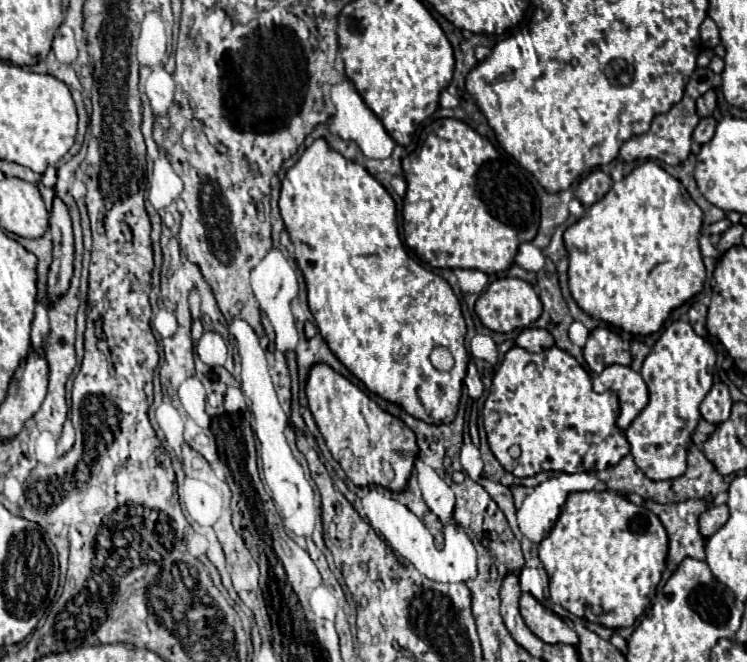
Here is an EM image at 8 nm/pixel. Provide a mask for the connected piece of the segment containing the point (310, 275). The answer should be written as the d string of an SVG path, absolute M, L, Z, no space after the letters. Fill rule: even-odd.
M318 138L318 140L314 140L314 144L310 148L306 148L302 158L288 170L288 174L286 174L284 182L282 182L282 192L280 192L280 202L278 204L280 204L280 216L284 220L286 232L290 234L290 240L294 244L296 264L298 264L298 268L302 270L302 274L306 278L308 304L312 308L312 314L314 314L314 320L316 320L316 326L318 326L322 338L328 342L328 348L376 396L402 406L408 414L412 414L418 420L424 420L424 422L430 422L430 424L452 422L452 418L456 418L456 410L458 410L458 402L460 402L460 394L462 394L462 380L466 376L468 360L470 360L466 346L464 346L464 336L466 336L464 316L462 315L462 310L460 310L460 302L454 296L448 282L406 254L404 244L400 239L397 209L394 206L392 196L386 192L386 188L374 176L370 176L366 172L366 168L342 158L322 138ZM434 346L446 346L452 352L456 364L454 364L454 368L450 372L438 372L430 364L430 352L432 352Z

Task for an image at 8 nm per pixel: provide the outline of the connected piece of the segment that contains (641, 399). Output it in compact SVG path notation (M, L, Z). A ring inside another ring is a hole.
M608 366L602 374L592 376L594 392L614 392L618 396L618 418L616 426L620 430L626 430L630 422L644 410L648 404L648 388L638 372L634 372L630 366Z

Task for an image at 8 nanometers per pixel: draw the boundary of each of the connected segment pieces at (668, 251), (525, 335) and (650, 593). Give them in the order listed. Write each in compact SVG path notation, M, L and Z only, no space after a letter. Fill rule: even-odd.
M644 162L626 178L614 182L608 194L592 204L586 214L564 232L568 250L568 286L576 304L592 318L604 320L628 334L648 336L662 328L670 312L704 288L706 268L698 238L702 210L692 202L684 186L656 162Z
M526 328L518 334L516 338L516 346L528 350L528 352L540 352L546 350L550 346L554 346L552 336L548 334L548 330L540 330L540 328Z
M574 492L568 496L564 512L556 520L556 526L540 542L540 562L548 574L548 590L550 600L560 604L570 614L586 618L604 628L622 628L634 626L636 618L646 610L656 594L656 586L666 566L668 554L668 536L664 534L664 526L660 520L644 506L636 506L628 502L624 496L616 492Z

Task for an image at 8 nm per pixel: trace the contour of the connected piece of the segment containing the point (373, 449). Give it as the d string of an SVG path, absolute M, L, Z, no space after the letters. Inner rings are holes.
M314 366L306 382L308 406L316 426L326 440L332 458L342 466L354 486L382 486L390 492L404 492L418 458L414 432L400 418L384 412L356 384L336 374L330 366ZM394 480L394 486L388 486Z

